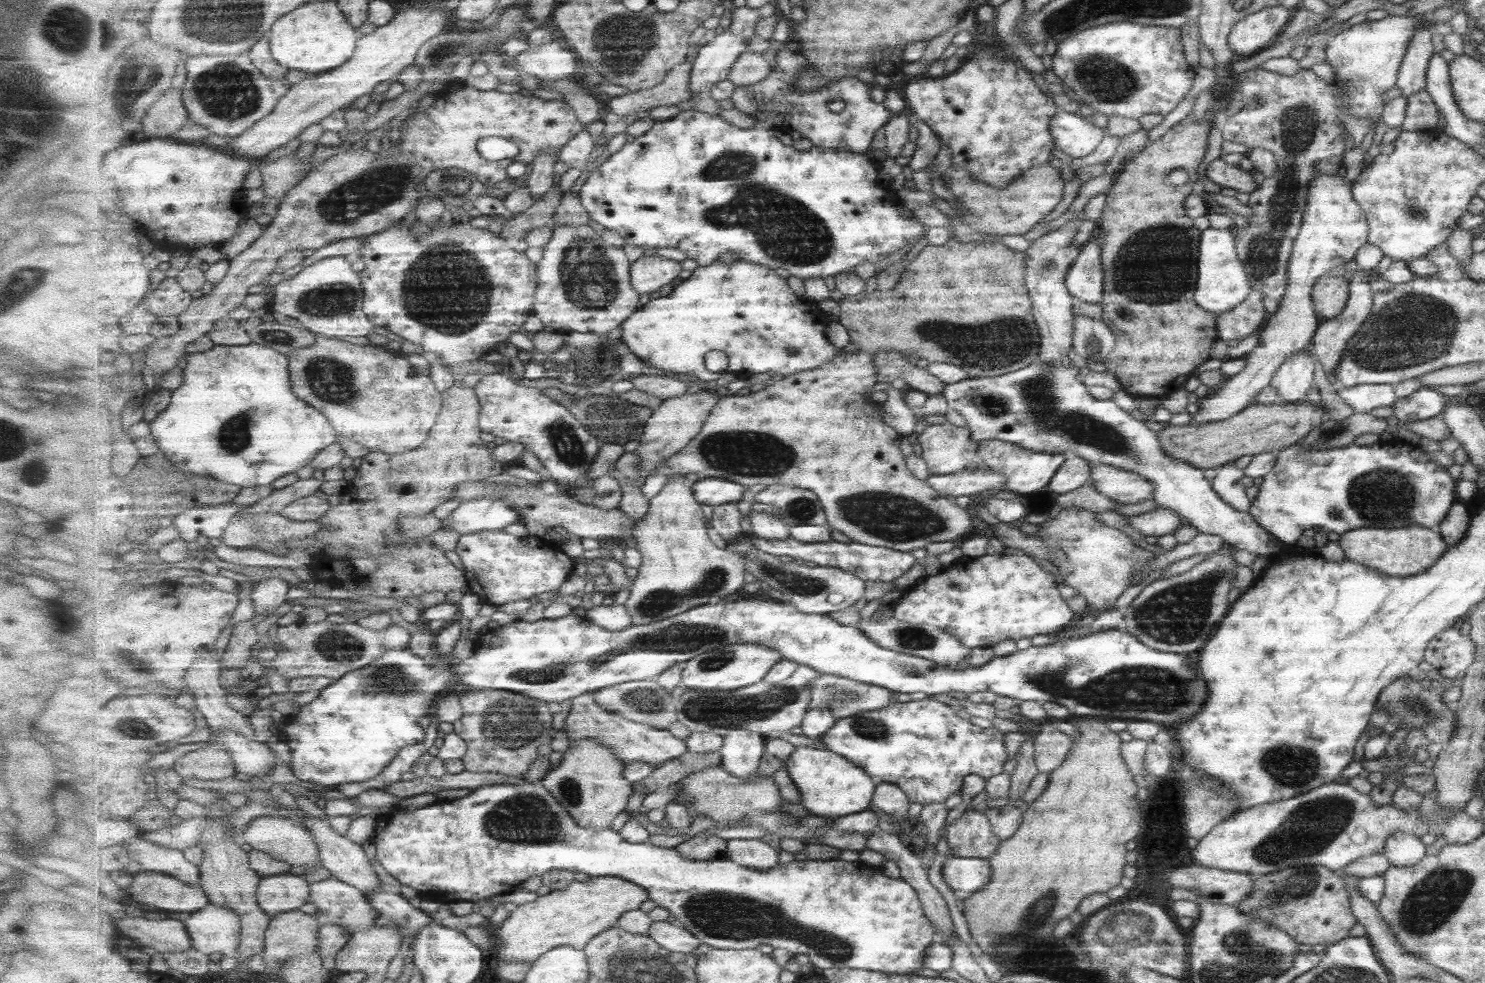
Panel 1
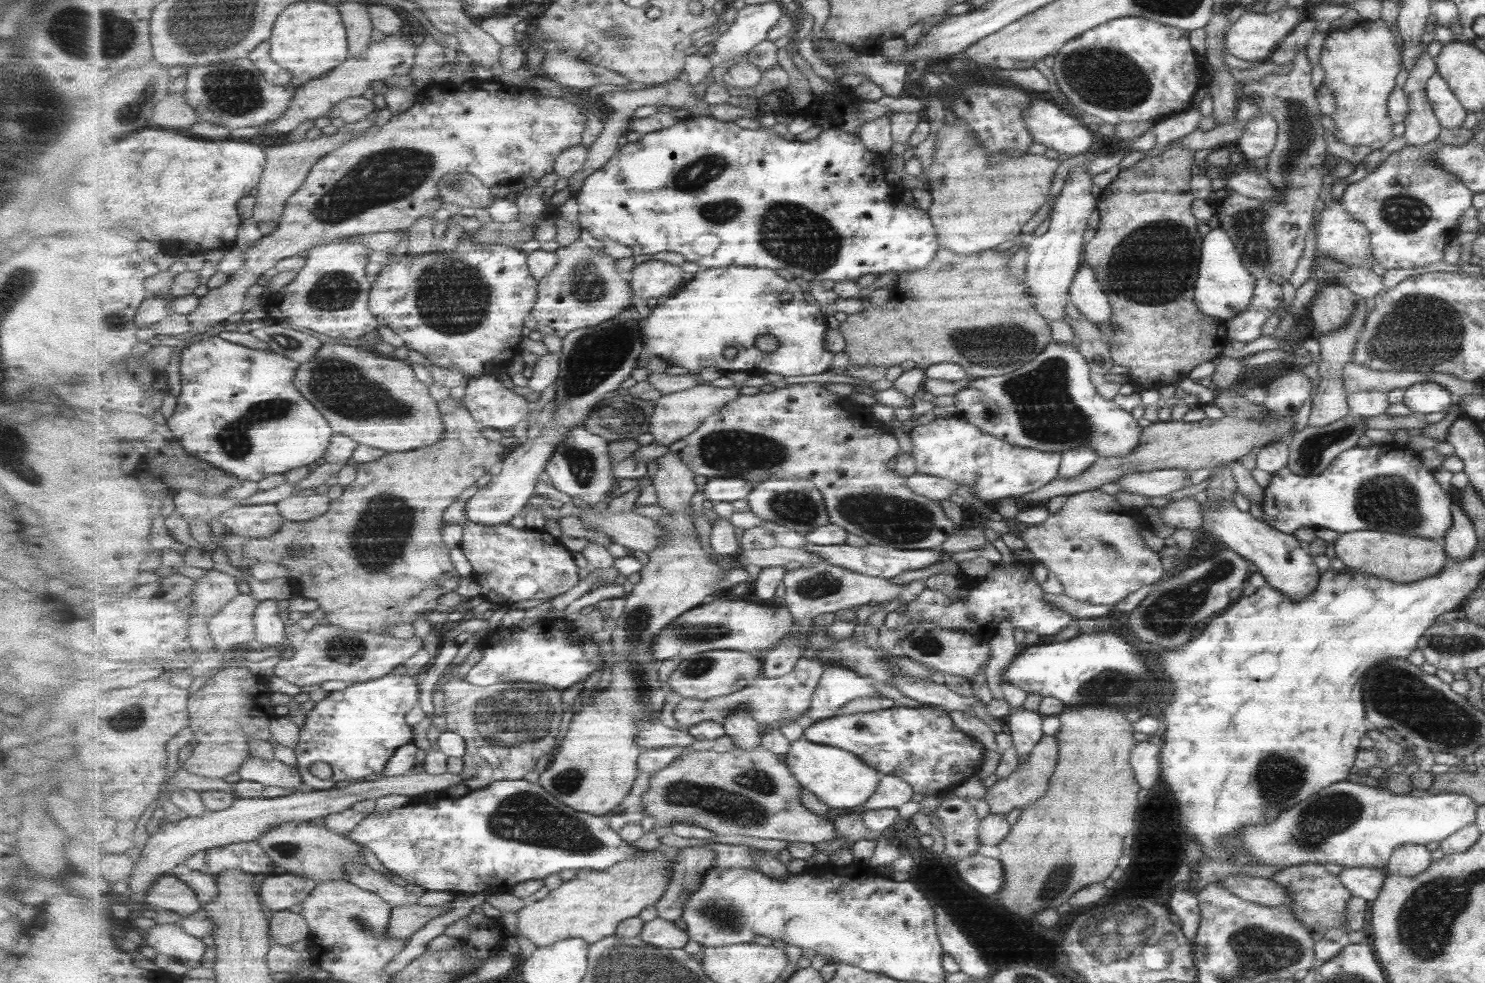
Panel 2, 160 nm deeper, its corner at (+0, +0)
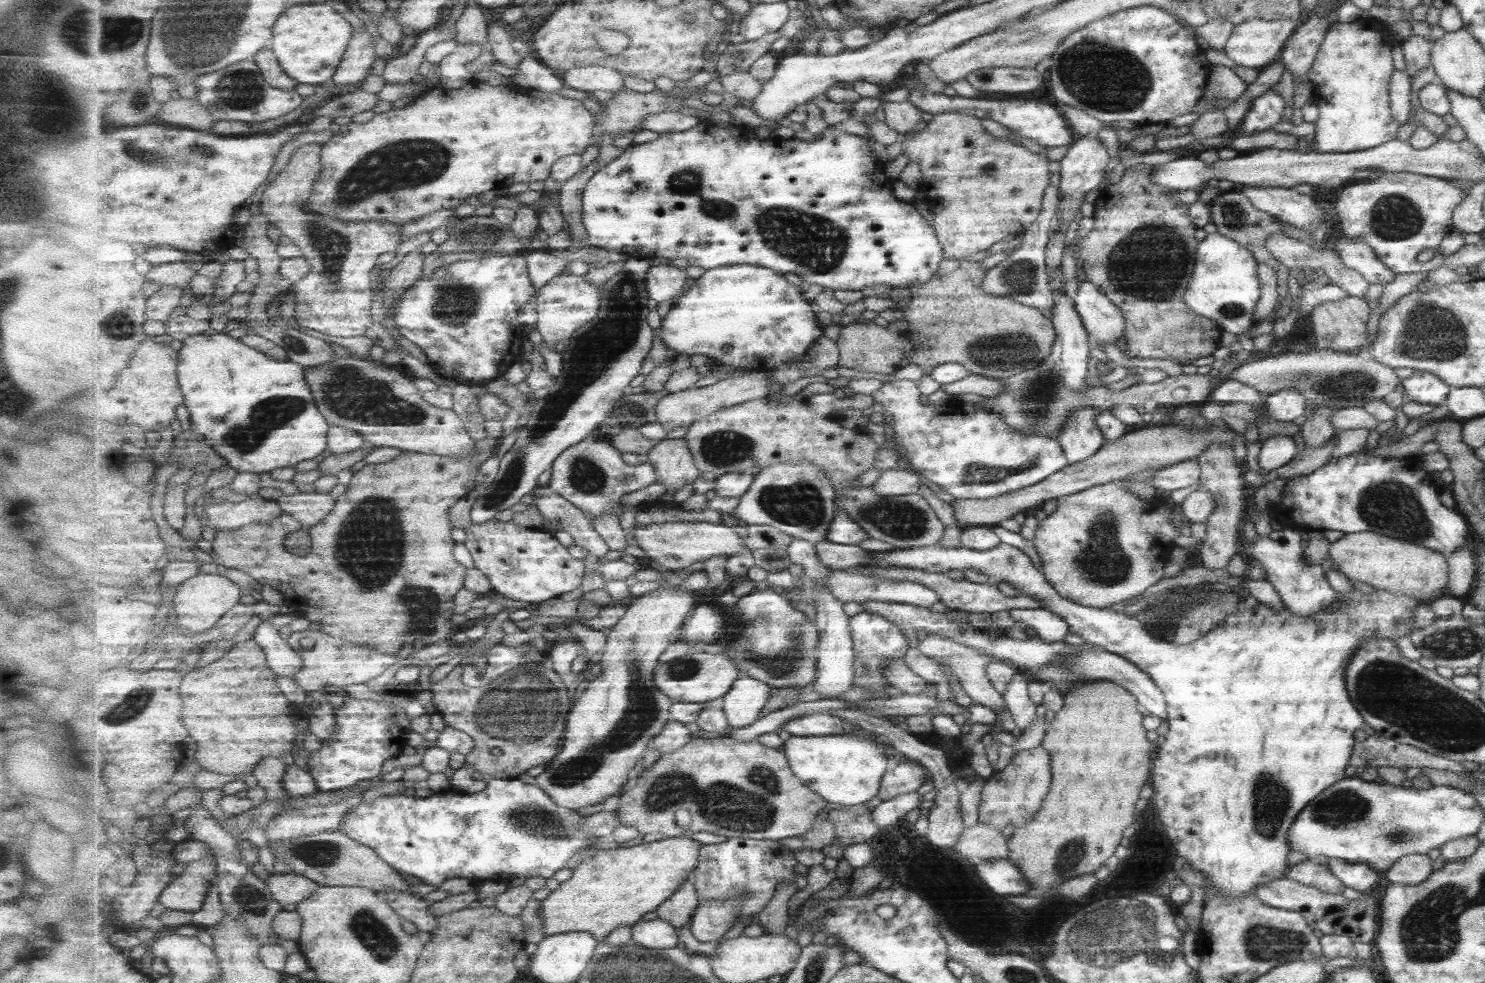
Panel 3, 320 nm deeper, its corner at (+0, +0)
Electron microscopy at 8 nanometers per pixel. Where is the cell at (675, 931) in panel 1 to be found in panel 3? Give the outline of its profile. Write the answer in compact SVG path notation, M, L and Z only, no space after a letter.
M659 918L641 920L632 926L632 940L652 950L673 949L679 942L679 933L669 921Z

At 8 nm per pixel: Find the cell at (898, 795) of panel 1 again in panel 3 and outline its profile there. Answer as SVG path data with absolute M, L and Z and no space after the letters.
M917 763L894 764L884 776L878 792L879 800L887 802L911 794L923 786L927 780L928 768Z

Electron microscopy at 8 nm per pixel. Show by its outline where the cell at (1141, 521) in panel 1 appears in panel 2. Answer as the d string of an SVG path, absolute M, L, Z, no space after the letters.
M1182 497L1161 508L1161 520L1173 529L1195 530L1204 524L1202 506L1197 497Z

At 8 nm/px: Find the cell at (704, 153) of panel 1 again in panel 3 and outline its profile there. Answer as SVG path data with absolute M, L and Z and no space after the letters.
M706 119L685 132L661 134L653 141L631 144L619 157L599 168L583 191L582 220L587 230L588 245L619 251L627 258L683 259L688 261L690 266L701 267L705 271L737 264L751 264L771 268L783 274L793 272L809 284L818 284L831 290L861 291L877 284L895 288L912 288L917 284L927 284L943 263L944 246L937 238L933 222L927 222L912 202L899 200L891 190L891 182L883 174L873 174L873 154L869 143L870 141L863 136L845 132L844 129L831 125L819 139L809 142L777 136L765 139L759 137L754 129L735 124L723 128Z

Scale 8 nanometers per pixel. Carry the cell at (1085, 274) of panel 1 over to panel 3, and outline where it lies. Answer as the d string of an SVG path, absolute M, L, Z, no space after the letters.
M1080 279L1071 300L1092 345L1102 349L1102 344L1114 344L1123 337L1121 311L1093 284Z

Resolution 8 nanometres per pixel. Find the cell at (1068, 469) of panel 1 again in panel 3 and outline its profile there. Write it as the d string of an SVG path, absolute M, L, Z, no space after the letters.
M1077 409L1069 414L1062 424L1056 439L1067 466L1085 460L1105 443L1101 431L1094 423L1094 416L1098 411L1098 409Z

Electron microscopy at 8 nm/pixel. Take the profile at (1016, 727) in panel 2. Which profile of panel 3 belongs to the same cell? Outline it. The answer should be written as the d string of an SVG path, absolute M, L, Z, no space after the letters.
M1024 672L1013 674L1002 697L1006 712L1012 718L1015 729L1023 732L1033 724L1036 705L1031 702L1027 694L1029 678Z

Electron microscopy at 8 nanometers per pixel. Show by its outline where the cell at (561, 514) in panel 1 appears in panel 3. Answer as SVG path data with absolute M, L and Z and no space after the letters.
M666 522L651 523L643 527L635 525L634 529L632 535L637 546L662 569L681 570L697 562L709 561L715 556L735 556L749 549L744 538L725 523Z

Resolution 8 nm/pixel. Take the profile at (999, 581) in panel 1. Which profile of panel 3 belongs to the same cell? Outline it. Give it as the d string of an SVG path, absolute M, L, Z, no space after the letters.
M1036 608L1013 609L1008 611L1014 621L1023 622L1031 628L1038 639L1046 643L1056 643L1063 641L1068 632L1068 626L1056 613L1049 612L1048 609Z

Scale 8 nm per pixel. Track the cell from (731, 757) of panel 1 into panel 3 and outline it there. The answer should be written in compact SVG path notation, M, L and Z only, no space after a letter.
M748 675L742 676L732 688L729 694L722 698L724 701L724 710L728 718L729 727L735 729L746 728L754 724L761 717L761 710L769 702L772 696L772 688L769 684L764 684Z

